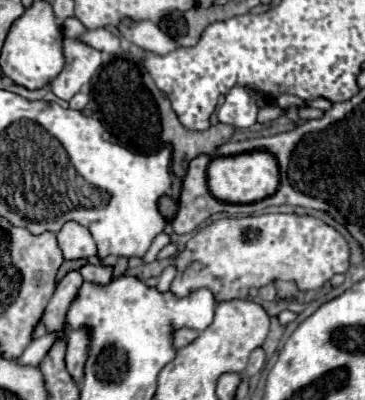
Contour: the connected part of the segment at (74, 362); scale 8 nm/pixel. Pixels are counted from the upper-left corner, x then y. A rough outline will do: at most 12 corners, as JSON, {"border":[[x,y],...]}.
{"border":[[87,330],[67,334],[65,364],[77,384],[89,348]]}

